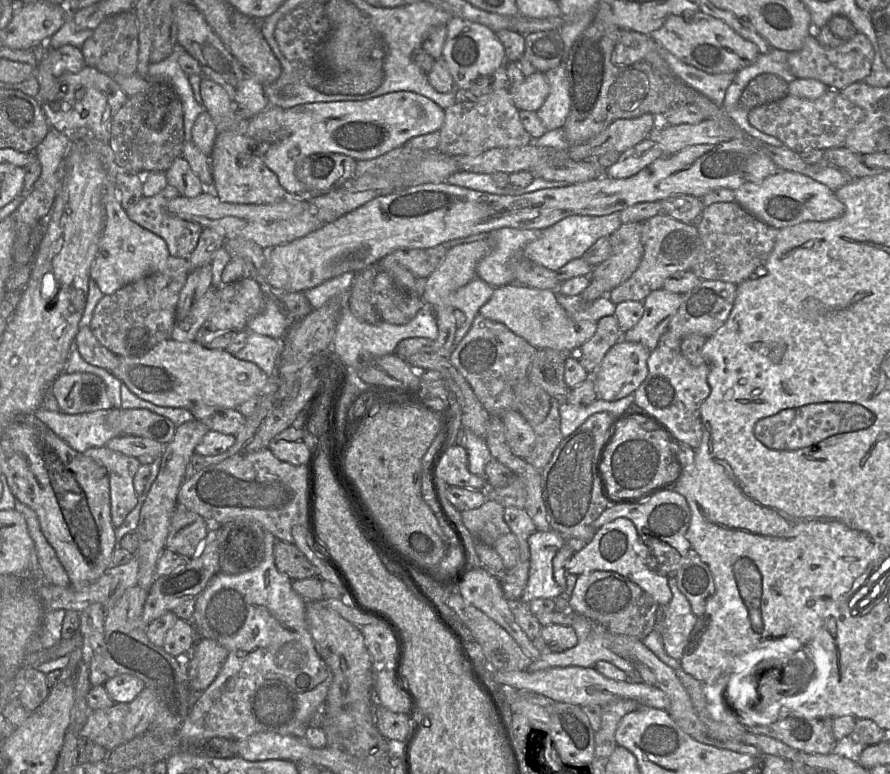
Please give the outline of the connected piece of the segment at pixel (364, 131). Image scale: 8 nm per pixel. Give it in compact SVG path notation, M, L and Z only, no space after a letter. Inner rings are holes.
M410 91L387 93L364 101L307 103L284 111L283 126L288 130L285 139L267 144L263 148L263 161L273 171L292 197L307 197L307 187L295 175L295 168L304 158L316 153L339 153L355 160L369 160L405 145L413 137L440 131L445 111L432 100Z

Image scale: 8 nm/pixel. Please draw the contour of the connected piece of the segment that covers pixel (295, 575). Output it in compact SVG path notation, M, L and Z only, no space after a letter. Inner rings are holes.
M276 538L274 560L277 569L292 580L318 577L318 569L306 558L294 543Z

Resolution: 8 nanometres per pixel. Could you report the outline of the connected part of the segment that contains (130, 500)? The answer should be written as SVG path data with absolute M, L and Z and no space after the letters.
M107 447L89 448L82 454L92 458L108 471L111 521L117 528L138 502L133 478L141 464L137 458L110 450Z

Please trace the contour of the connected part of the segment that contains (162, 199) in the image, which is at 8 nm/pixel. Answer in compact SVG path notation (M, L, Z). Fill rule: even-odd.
M167 185L155 196L143 196L125 212L131 221L160 236L166 242L171 256L188 259L198 244L203 227L198 223L183 220L168 211L168 203L178 196L179 191L174 186Z

